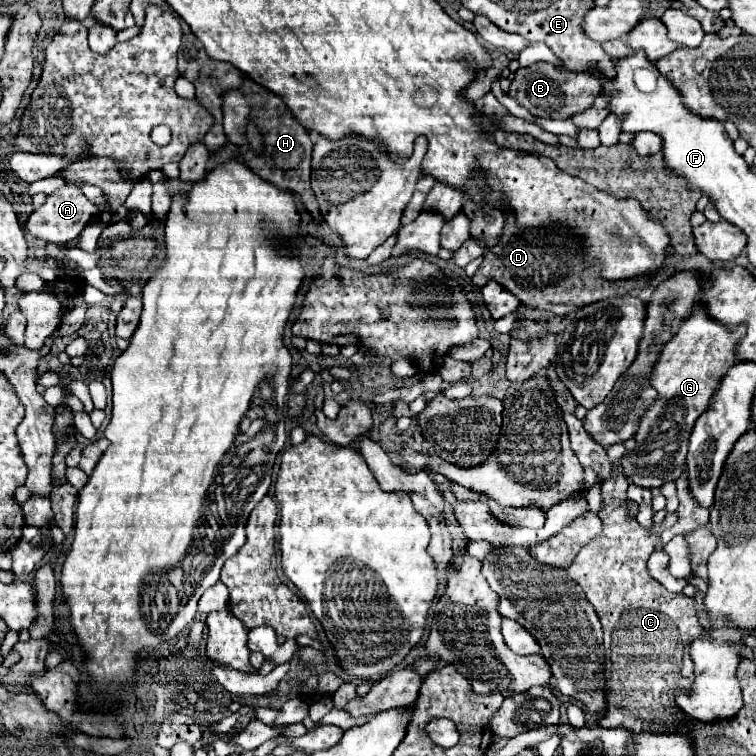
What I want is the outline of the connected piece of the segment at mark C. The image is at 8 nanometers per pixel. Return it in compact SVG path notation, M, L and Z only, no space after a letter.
M615 464L611 478L601 488L603 508L597 516L603 522L603 530L579 550L567 568L567 576L583 588L605 630L607 714L601 726L623 726L633 732L665 732L675 726L675 720L681 720L673 692L687 690L693 682L693 676L685 678L681 674L683 654L689 650L691 640L705 630L699 626L693 598L673 594L649 576L647 560L659 538L651 536L629 514L627 486L629 480L621 474L619 464Z

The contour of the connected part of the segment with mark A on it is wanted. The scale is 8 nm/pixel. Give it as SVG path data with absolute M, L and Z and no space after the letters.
M63 186L59 190L55 190L53 194L47 196L45 204L41 208L37 208L37 212L31 216L31 220L25 224L25 230L37 238L43 238L47 242L53 244L67 244L71 240L75 240L81 230L97 216L101 216L105 210L109 210L107 206L97 206L91 200L85 198L85 194L81 192L81 188L77 186Z

